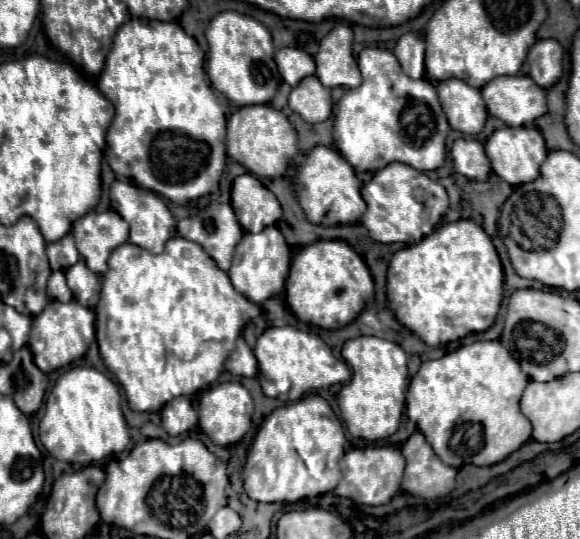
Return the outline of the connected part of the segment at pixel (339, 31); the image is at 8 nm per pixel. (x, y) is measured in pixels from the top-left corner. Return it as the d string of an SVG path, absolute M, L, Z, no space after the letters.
M335 26L319 44L315 56L317 78L325 88L357 88L361 84L361 72L353 58L353 30L351 26Z

